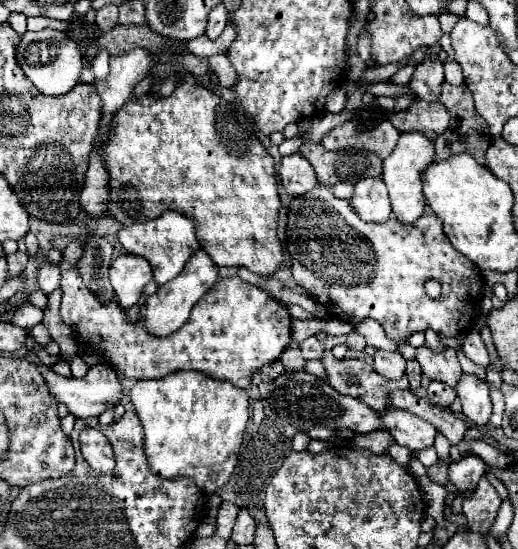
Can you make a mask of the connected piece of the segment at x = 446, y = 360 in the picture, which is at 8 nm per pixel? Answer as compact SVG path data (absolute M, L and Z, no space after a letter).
M422 345L416 349L416 361L420 363L426 377L434 381L444 381L450 387L454 387L462 375L460 363L456 359L456 351L452 347L444 349L442 353L434 353L432 349Z

